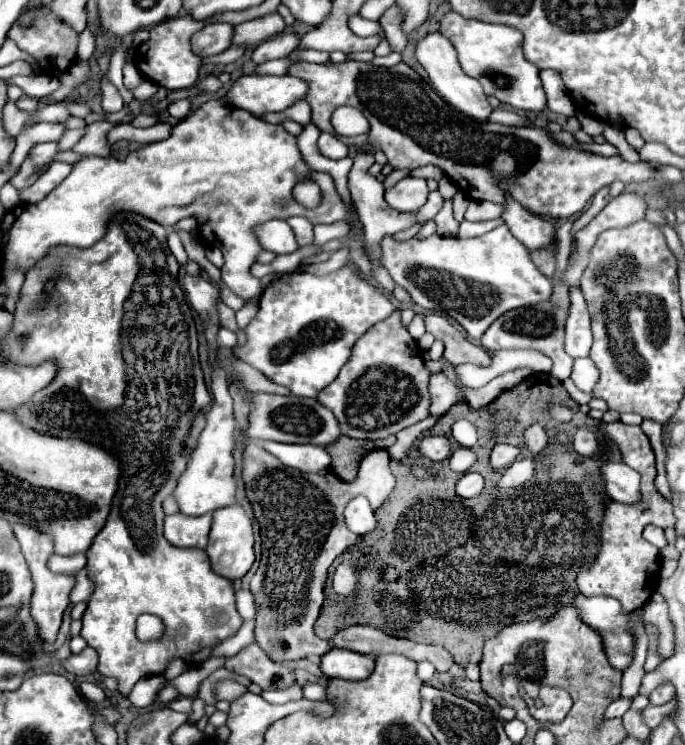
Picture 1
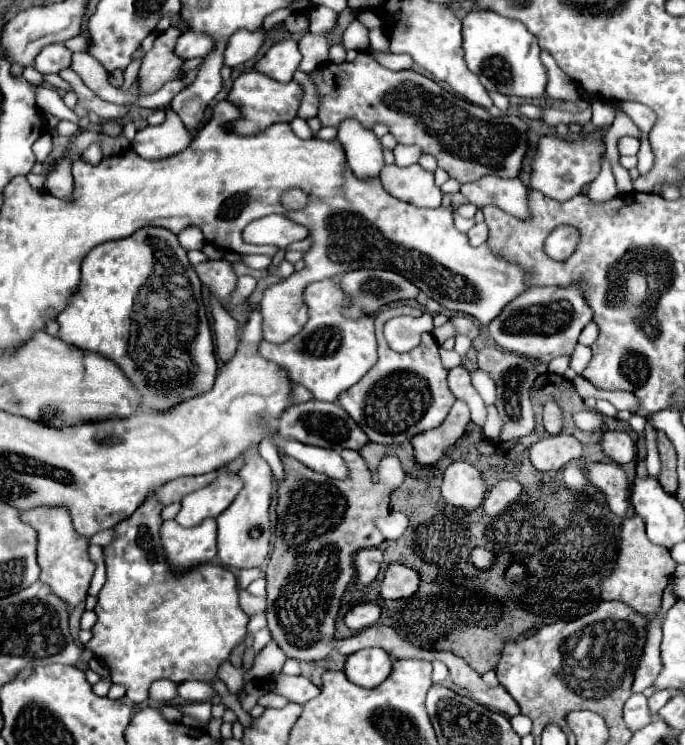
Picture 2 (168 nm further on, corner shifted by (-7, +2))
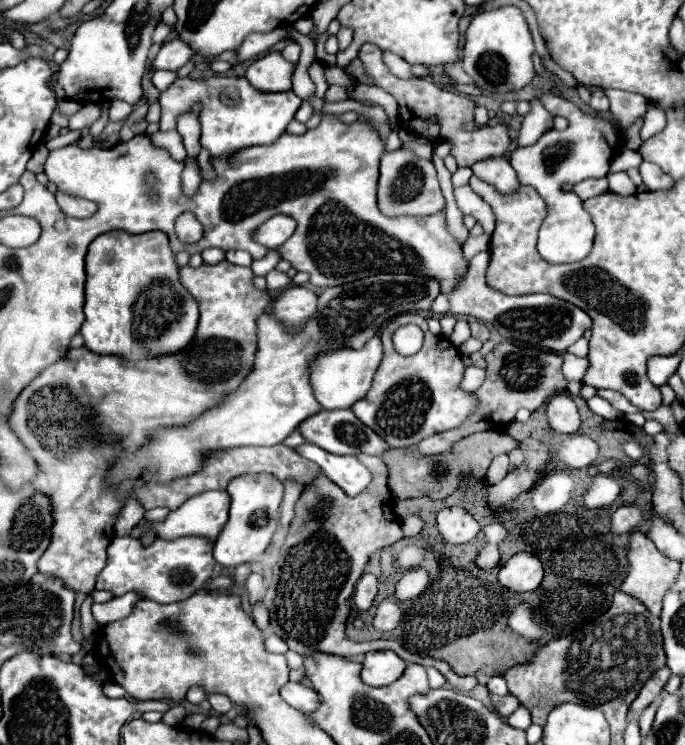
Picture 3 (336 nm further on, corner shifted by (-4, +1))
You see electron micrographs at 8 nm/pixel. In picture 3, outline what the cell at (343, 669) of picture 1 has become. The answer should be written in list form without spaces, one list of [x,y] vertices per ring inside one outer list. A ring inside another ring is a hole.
[[[392,650],[368,652],[364,658],[362,680],[370,686],[388,686],[402,676],[406,662]]]

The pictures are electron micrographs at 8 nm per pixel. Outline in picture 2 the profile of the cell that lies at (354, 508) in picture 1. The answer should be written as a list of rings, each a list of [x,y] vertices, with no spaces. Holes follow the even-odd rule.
[[[389,513],[387,517],[375,519],[375,527],[383,533],[385,539],[399,539],[403,535],[403,531],[409,527],[409,521],[403,513]]]

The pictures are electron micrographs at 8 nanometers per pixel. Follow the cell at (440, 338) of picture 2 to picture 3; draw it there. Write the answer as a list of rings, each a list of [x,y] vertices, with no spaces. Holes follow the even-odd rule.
[[[458,320],[455,324],[452,336],[450,336],[450,340],[454,342],[455,346],[460,346],[460,344],[464,344],[468,338],[470,338],[470,326],[468,326],[468,322]]]

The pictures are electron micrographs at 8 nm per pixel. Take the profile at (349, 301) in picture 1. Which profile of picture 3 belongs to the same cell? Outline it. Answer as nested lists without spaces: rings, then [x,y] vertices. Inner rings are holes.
[[[374,336],[362,350],[338,350],[324,356],[318,356],[320,360],[312,364],[312,388],[316,394],[316,400],[326,410],[338,410],[338,408],[350,408],[358,400],[366,398],[368,390],[372,388],[374,374],[382,362],[382,342],[378,336]]]

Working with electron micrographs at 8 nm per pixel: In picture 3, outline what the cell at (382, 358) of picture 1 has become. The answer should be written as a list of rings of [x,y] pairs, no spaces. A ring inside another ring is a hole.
[[[412,312],[400,314],[382,326],[380,338],[384,344],[384,358],[374,376],[374,388],[366,400],[352,406],[352,412],[368,428],[374,428],[374,432],[378,432],[392,448],[414,446],[426,436],[458,428],[466,418],[478,412],[478,398],[460,386],[466,370],[460,350],[448,338],[434,336],[428,330],[426,318]],[[404,324],[416,324],[424,330],[424,346],[412,356],[398,354],[392,344],[392,334]]]

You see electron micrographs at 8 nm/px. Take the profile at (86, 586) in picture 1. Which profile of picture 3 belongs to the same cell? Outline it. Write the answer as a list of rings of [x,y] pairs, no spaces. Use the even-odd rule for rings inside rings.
[[[116,536],[108,546],[108,564],[100,572],[96,590],[110,590],[114,596],[126,592],[140,592],[142,596],[160,604],[180,602],[198,592],[212,576],[216,560],[212,556],[212,542],[200,536],[186,536],[176,540],[156,538],[150,546],[144,546],[132,536]]]

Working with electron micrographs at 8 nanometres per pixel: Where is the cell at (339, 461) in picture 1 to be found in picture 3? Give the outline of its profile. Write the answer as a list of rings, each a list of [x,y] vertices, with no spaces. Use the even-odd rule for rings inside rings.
[[[486,432],[486,434],[474,434],[464,438],[456,444],[454,450],[446,454],[436,456],[422,456],[416,448],[400,448],[400,450],[388,450],[382,454],[390,468],[388,488],[392,490],[394,498],[406,500],[406,498],[418,498],[418,496],[430,496],[432,500],[448,498],[454,490],[460,488],[462,480],[466,476],[474,480],[482,480],[486,476],[486,470],[490,462],[498,454],[508,454],[512,448],[516,448],[518,442],[502,432]]]

